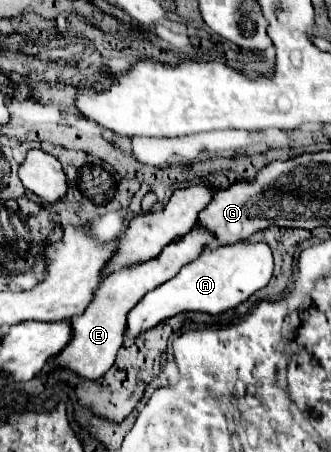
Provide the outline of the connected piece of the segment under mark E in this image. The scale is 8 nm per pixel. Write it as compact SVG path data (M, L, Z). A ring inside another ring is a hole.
M197 224L193 230L189 230L179 240L173 240L171 244L167 244L167 248L163 248L163 252L159 256L155 256L147 262L131 264L127 268L119 268L119 270L111 272L103 280L103 284L95 290L95 300L85 308L85 312L81 316L71 318L73 340L65 346L65 350L59 354L59 358L55 358L55 364L61 368L71 368L75 374L89 378L89 380L101 378L113 366L115 354L125 342L129 310L135 308L135 304L149 290L155 290L157 286L175 278L177 272L185 264L193 262L213 242L215 242L215 234L209 232L207 228L203 228L201 224Z

